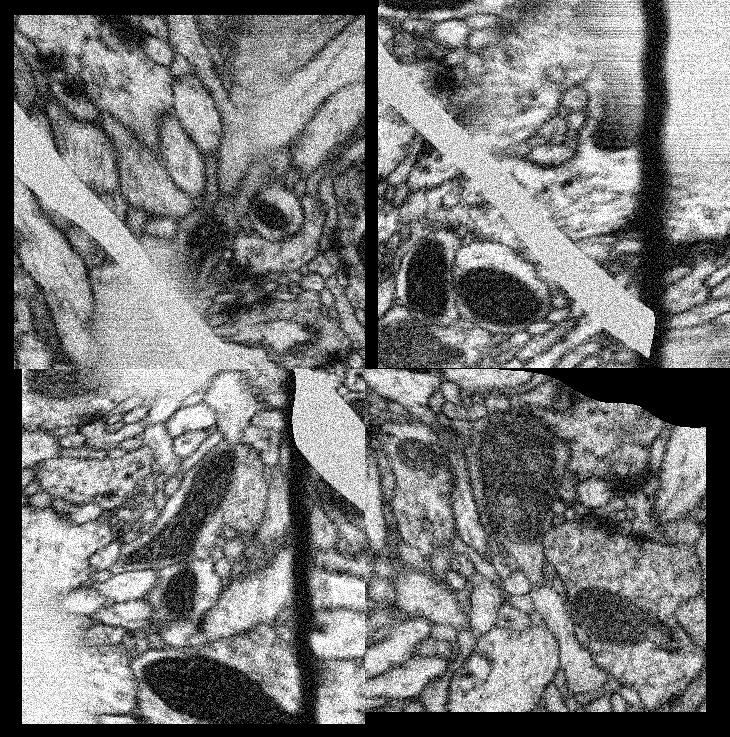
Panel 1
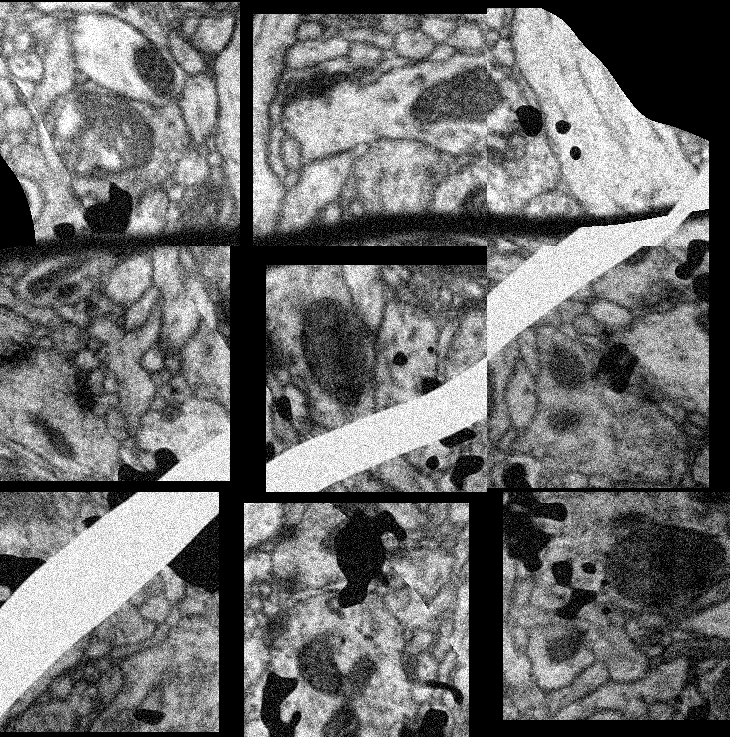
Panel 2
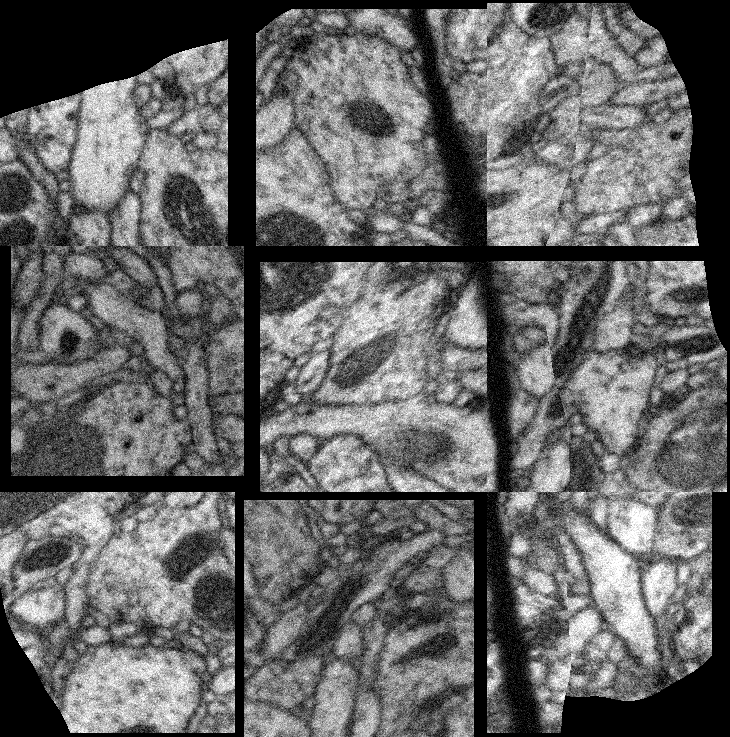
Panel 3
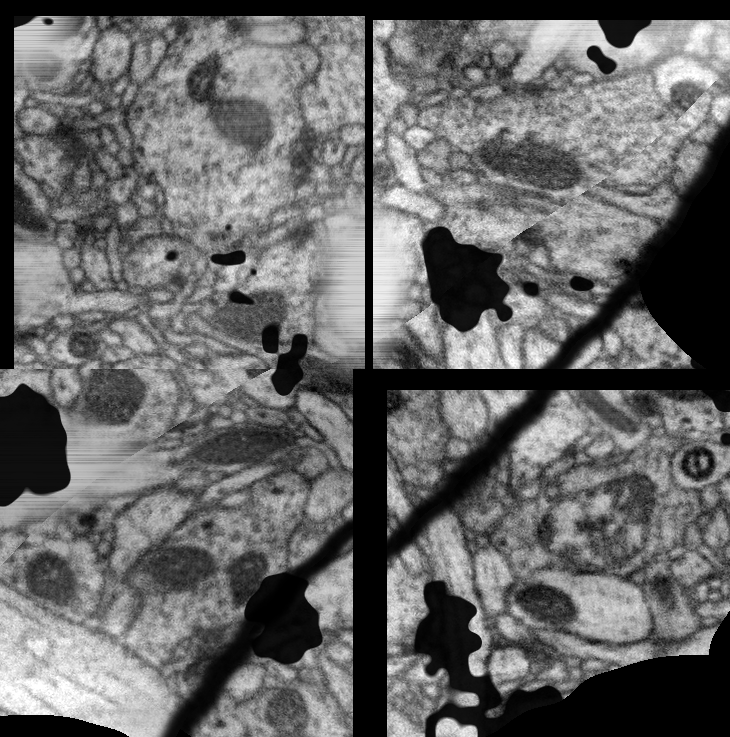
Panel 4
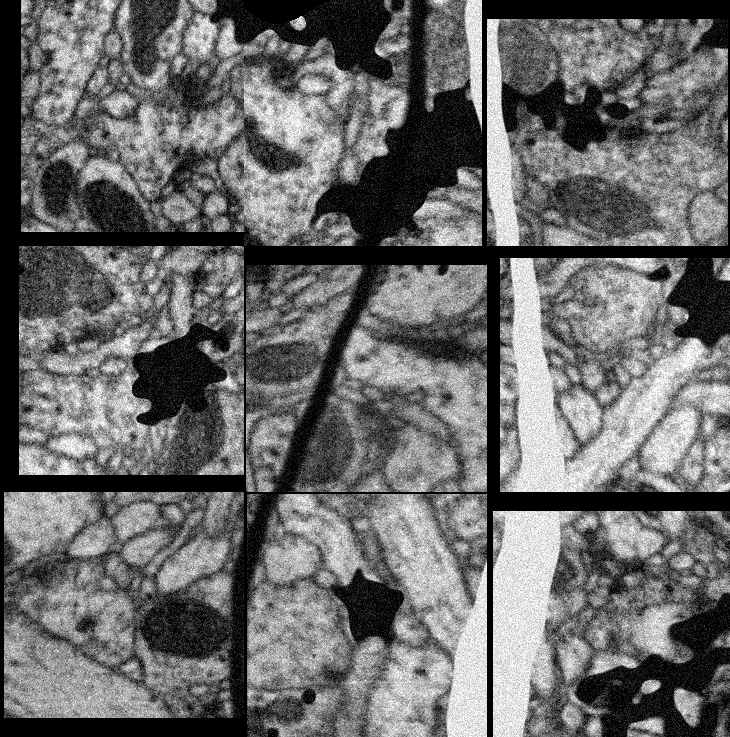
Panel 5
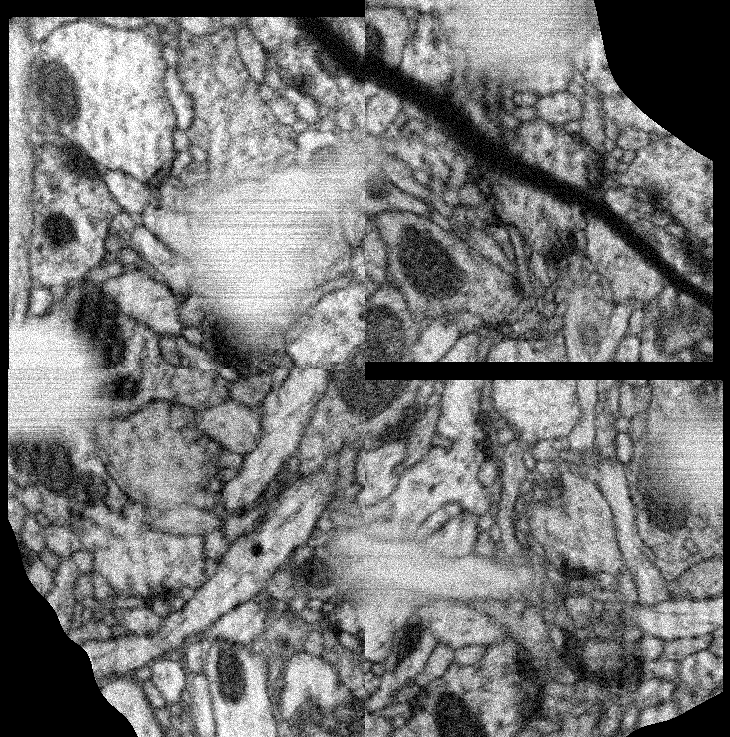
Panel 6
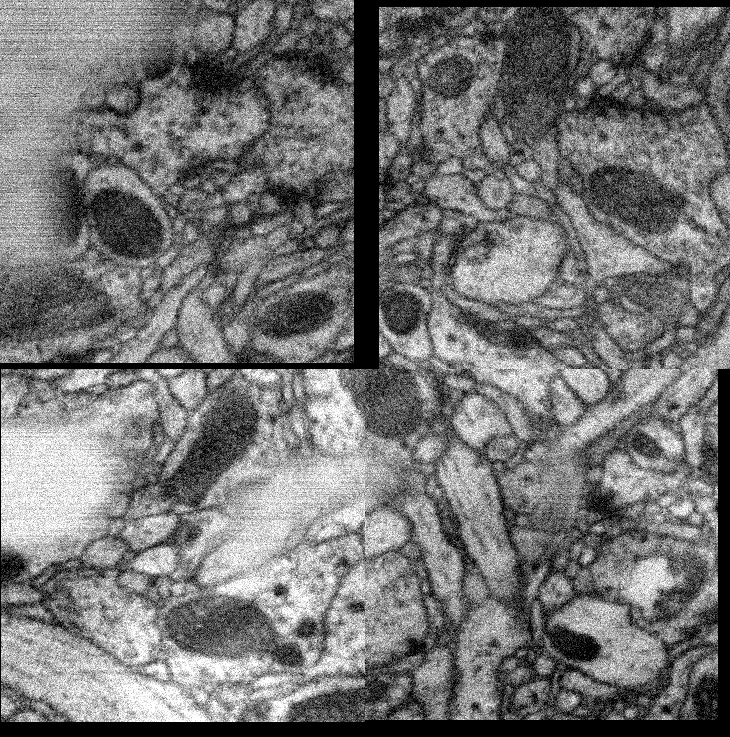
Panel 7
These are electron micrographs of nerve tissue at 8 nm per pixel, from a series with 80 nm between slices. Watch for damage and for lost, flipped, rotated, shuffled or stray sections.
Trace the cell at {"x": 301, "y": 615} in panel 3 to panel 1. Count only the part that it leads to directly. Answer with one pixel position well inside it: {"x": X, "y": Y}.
{"x": 129, "y": 586}

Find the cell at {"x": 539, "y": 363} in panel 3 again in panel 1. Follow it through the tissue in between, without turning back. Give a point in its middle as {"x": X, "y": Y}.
{"x": 197, "y": 111}

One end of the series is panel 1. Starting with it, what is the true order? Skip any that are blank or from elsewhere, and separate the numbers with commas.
1, 7, 5, 6, 4, 2, 3

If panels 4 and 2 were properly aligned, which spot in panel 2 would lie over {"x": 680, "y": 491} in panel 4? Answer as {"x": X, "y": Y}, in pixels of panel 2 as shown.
{"x": 38, "y": 177}

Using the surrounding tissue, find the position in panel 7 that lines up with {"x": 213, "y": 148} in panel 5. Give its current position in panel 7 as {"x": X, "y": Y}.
{"x": 229, "y": 143}

